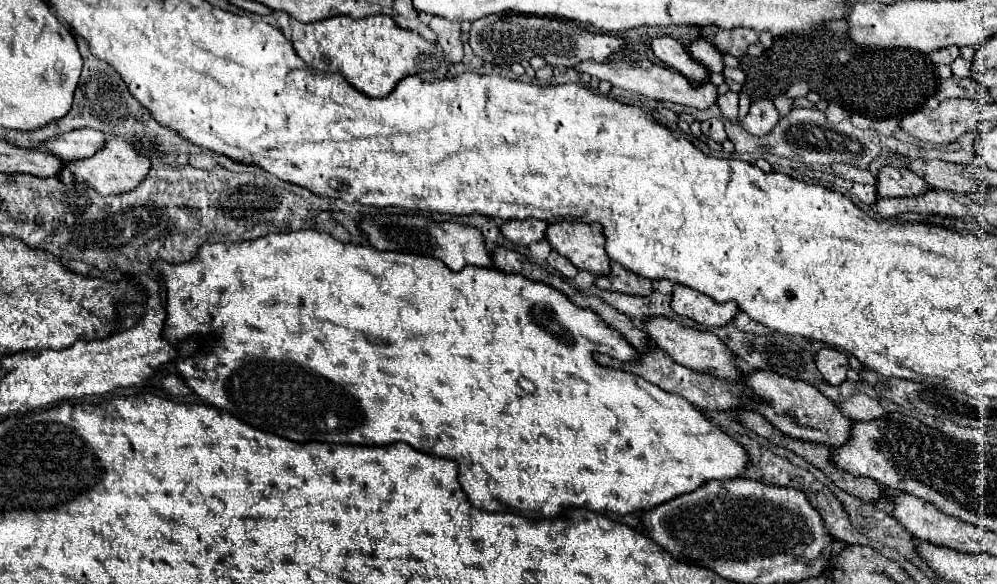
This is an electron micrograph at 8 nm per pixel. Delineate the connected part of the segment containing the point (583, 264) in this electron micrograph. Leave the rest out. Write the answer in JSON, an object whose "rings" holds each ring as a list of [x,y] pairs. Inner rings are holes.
{"rings":[[[564,220],[550,224],[546,240],[578,270],[588,270],[594,276],[610,274],[610,258],[604,248],[602,226],[580,220]]]}

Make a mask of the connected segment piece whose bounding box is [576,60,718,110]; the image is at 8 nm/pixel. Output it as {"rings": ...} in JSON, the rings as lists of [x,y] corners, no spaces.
{"rings":[[[640,60],[640,62],[606,62],[606,64],[598,64],[598,62],[584,62],[580,66],[576,66],[576,70],[582,74],[586,72],[592,78],[598,80],[608,80],[612,86],[630,90],[630,92],[640,92],[642,96],[648,96],[652,100],[664,100],[664,102],[676,102],[676,104],[684,104],[684,106],[692,106],[692,108],[708,108],[716,102],[718,94],[716,94],[716,86],[710,82],[704,84],[694,84],[692,80],[688,80],[686,76],[672,72],[668,68],[656,66],[650,60]]]}

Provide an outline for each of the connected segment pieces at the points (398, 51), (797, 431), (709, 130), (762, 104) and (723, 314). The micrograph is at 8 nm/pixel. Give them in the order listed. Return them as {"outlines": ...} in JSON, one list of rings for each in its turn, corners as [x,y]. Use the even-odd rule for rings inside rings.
{"outlines":[[[[332,16],[312,24],[302,24],[292,18],[290,24],[292,46],[310,68],[320,72],[340,72],[356,90],[366,96],[384,98],[406,76],[422,74],[424,82],[434,82],[446,78],[448,74],[448,64],[436,44],[424,40],[416,32],[402,30],[392,18],[386,16],[368,16],[362,20],[354,20],[350,16]]],[[[762,370],[744,372],[742,382],[746,388],[754,390],[758,398],[766,398],[766,402],[760,402],[758,406],[748,406],[748,408],[762,414],[766,420],[770,420],[770,424],[776,426],[776,430],[782,430],[782,434],[810,440],[810,442],[820,442],[834,448],[848,440],[846,436],[848,436],[852,420],[842,416],[838,406],[830,402],[826,396],[822,396],[814,386],[800,380],[778,376],[774,372],[762,372]]],[[[710,118],[706,122],[702,122],[702,134],[716,140],[716,142],[724,142],[728,136],[726,136],[726,130],[724,130],[724,124],[720,118]]],[[[760,98],[750,104],[750,110],[748,110],[746,118],[742,120],[742,126],[754,136],[764,136],[778,124],[778,118],[780,116],[778,116],[778,110],[772,104],[772,100]]],[[[674,284],[672,310],[680,316],[686,316],[712,328],[712,326],[726,326],[736,316],[738,306],[734,302],[722,302],[722,304],[714,302],[710,296],[704,296],[694,288]]]]}

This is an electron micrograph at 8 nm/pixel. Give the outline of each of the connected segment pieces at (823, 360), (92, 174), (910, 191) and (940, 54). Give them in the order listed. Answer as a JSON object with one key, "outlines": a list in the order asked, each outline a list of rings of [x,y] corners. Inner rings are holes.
{"outlines":[[[[822,348],[816,354],[816,366],[822,372],[822,376],[826,378],[826,382],[830,382],[832,386],[838,386],[846,380],[846,372],[848,372],[848,358],[844,352],[838,352],[834,348]]],[[[106,136],[106,146],[102,146],[102,150],[98,150],[98,154],[78,160],[78,162],[66,162],[62,166],[62,170],[58,172],[58,180],[64,184],[74,184],[74,182],[82,182],[94,190],[98,190],[100,194],[108,196],[108,194],[122,194],[128,192],[132,188],[138,186],[138,182],[148,174],[150,170],[150,158],[138,154],[130,142],[126,142],[124,138],[114,138],[114,136]]],[[[882,166],[876,176],[876,192],[880,198],[884,198],[884,196],[890,196],[890,198],[918,196],[930,188],[932,186],[922,182],[922,178],[918,178],[916,174],[912,174],[906,168]]],[[[948,46],[948,48],[942,48],[942,50],[934,50],[930,54],[930,60],[934,64],[952,64],[958,56],[960,56],[960,48],[958,46]]]]}

